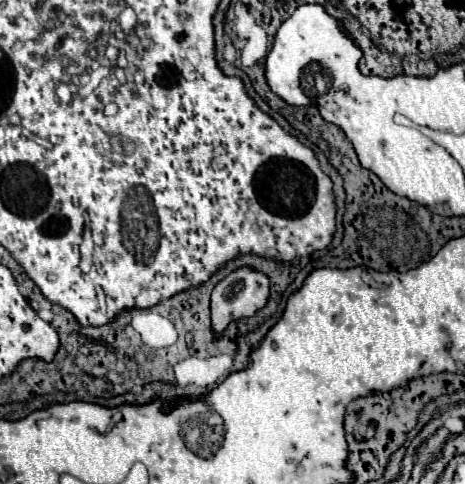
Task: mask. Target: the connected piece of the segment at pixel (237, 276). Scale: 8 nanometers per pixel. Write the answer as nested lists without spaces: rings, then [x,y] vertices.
[[[238,267],[212,291],[212,327],[222,331],[230,321],[250,317],[266,305],[268,277],[252,267]]]

